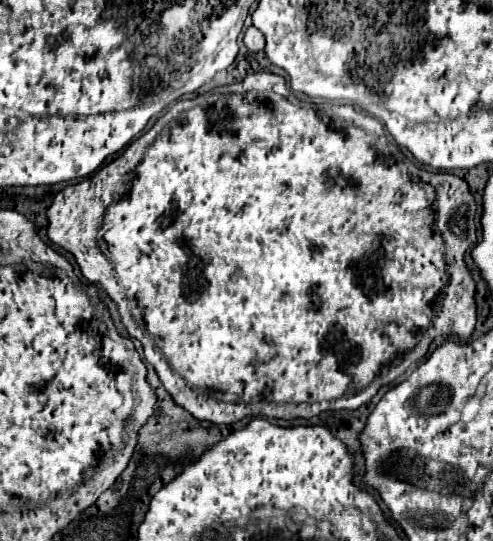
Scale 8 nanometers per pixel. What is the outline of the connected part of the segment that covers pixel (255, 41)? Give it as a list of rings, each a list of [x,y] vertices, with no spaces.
[[[250,26],[244,34],[244,44],[250,52],[260,52],[264,48],[264,34],[258,28]]]

